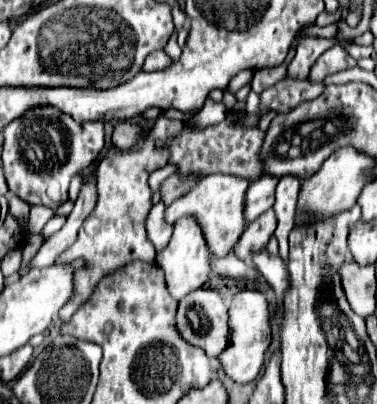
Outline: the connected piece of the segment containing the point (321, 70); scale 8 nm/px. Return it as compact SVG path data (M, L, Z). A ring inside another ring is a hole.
M331 46L327 52L319 56L319 60L313 64L309 72L311 82L321 82L327 74L347 70L353 66L353 58L343 50L343 46Z

